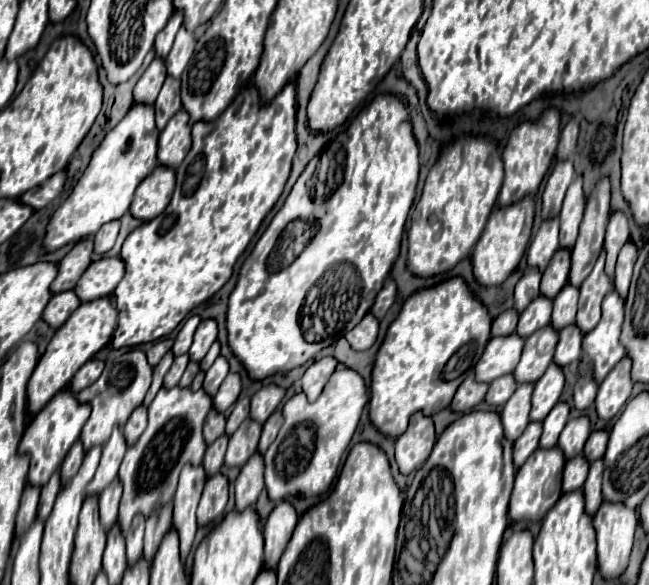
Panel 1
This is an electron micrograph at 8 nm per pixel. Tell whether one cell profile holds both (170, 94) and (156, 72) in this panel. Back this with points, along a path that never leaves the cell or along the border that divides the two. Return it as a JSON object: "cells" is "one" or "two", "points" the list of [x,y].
{"cells":"two","points":[[153,105],[156,101],[156,98],[158,97],[158,94],[160,93],[160,90],[162,89],[164,80],[166,79],[167,75]]}

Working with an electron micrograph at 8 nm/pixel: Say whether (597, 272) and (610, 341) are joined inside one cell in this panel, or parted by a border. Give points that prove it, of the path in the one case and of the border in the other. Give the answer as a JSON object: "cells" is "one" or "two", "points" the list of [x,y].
{"cells":"two","points":[[583,335],[586,335],[598,325],[601,318],[602,302],[606,294],[611,290],[611,287],[613,287]]}

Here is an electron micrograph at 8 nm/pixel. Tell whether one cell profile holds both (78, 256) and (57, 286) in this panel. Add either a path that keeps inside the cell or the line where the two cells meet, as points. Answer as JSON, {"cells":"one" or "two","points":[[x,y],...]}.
{"cells":"one","points":[[71,276]]}

